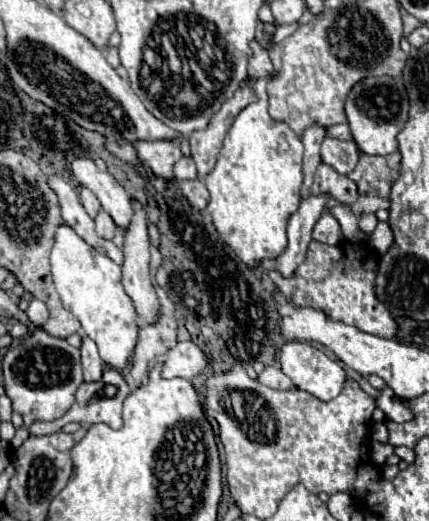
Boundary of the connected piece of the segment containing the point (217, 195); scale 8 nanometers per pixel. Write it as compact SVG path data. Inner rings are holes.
M256 39L250 43L252 57L248 59L248 81L256 95L256 101L246 105L234 119L232 127L226 133L224 145L220 149L216 167L204 179L210 201L208 211L212 215L214 227L220 237L234 249L234 253L250 267L254 267L262 259L278 257L286 249L286 221L300 205L300 187L302 187L302 151L304 145L300 137L284 123L276 121L268 113L268 93L266 85L274 77L274 65L270 61L270 47L262 47Z

